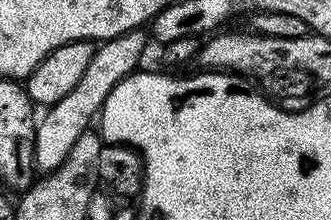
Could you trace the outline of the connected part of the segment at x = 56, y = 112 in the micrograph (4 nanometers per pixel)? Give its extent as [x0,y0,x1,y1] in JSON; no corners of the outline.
[34,30,144,173]

